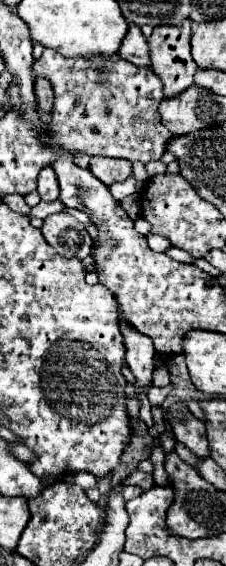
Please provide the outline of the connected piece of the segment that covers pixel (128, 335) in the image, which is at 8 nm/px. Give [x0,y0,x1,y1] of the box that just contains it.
[119,311,155,389]

